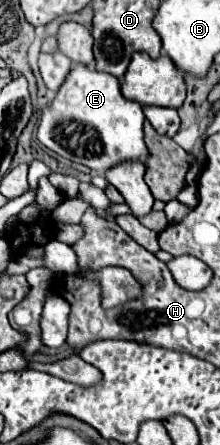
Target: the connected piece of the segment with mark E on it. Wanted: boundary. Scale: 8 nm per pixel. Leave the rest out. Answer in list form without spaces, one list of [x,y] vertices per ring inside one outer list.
[[[74,64],[54,100],[40,110],[36,138],[58,156],[104,172],[122,160],[146,162],[148,152],[142,124],[142,106],[122,96],[116,76],[84,64]]]

